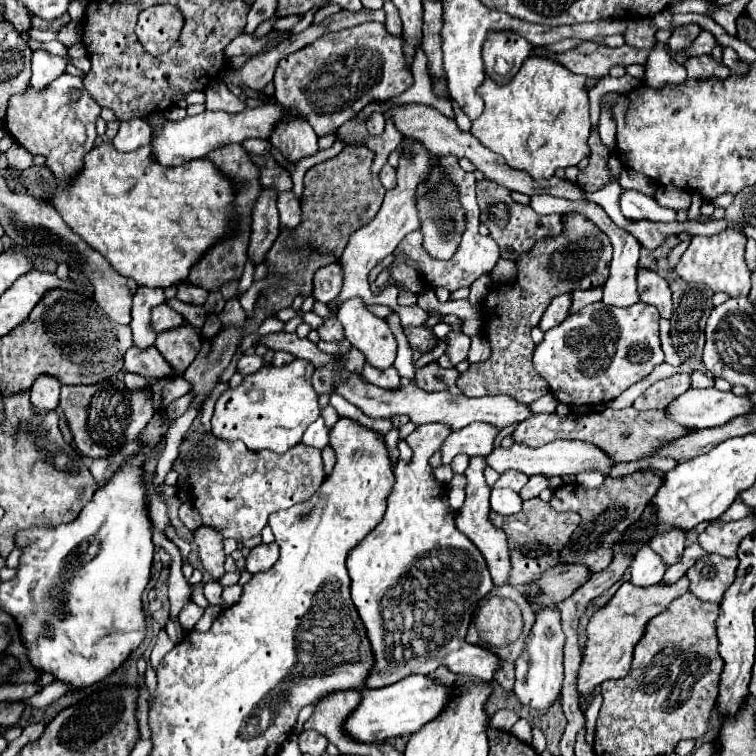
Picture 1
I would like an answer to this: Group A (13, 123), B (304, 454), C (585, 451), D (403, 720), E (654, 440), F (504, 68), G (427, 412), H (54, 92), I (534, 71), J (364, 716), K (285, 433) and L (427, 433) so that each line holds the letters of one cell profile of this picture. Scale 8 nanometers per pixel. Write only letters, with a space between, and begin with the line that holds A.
A H
B
C
D J
E
F
G
I
K
L

